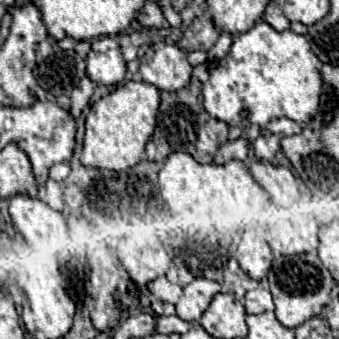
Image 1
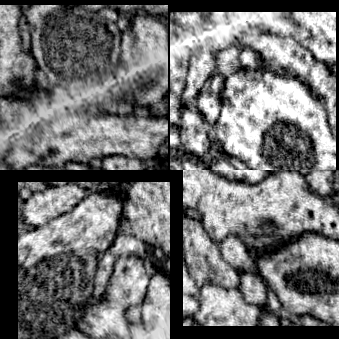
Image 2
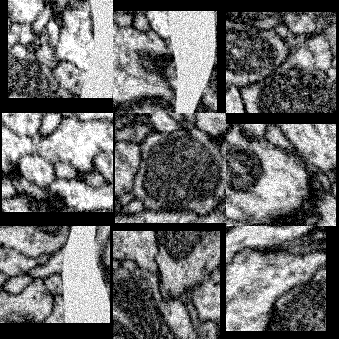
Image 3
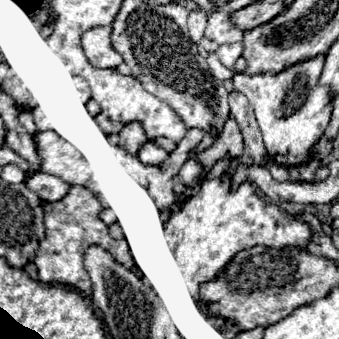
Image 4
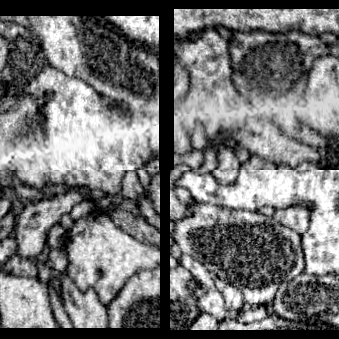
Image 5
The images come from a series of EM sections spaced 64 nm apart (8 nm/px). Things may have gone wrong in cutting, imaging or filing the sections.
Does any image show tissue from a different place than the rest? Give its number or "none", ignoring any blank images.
1

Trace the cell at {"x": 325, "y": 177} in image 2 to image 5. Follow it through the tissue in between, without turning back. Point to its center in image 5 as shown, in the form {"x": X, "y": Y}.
{"x": 298, "y": 217}

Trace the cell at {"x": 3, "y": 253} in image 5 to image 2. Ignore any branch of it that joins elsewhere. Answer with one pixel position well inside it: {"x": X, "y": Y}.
{"x": 178, "y": 62}

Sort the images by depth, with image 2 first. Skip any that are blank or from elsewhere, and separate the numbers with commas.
2, 3, 4, 5

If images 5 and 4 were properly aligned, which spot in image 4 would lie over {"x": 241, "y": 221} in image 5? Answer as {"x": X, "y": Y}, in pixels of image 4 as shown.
{"x": 155, "y": 79}

